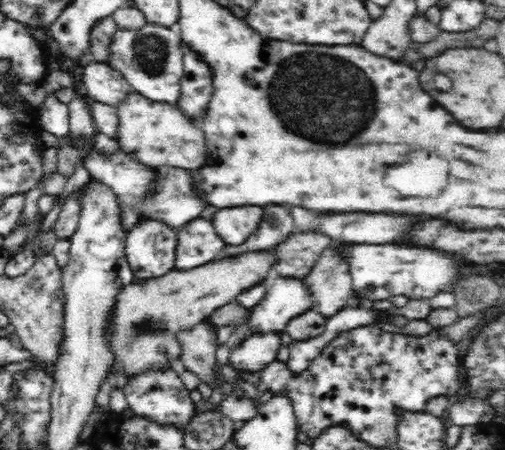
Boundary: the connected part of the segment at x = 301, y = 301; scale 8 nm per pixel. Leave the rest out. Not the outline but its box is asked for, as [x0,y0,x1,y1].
[246,275,311,333]

